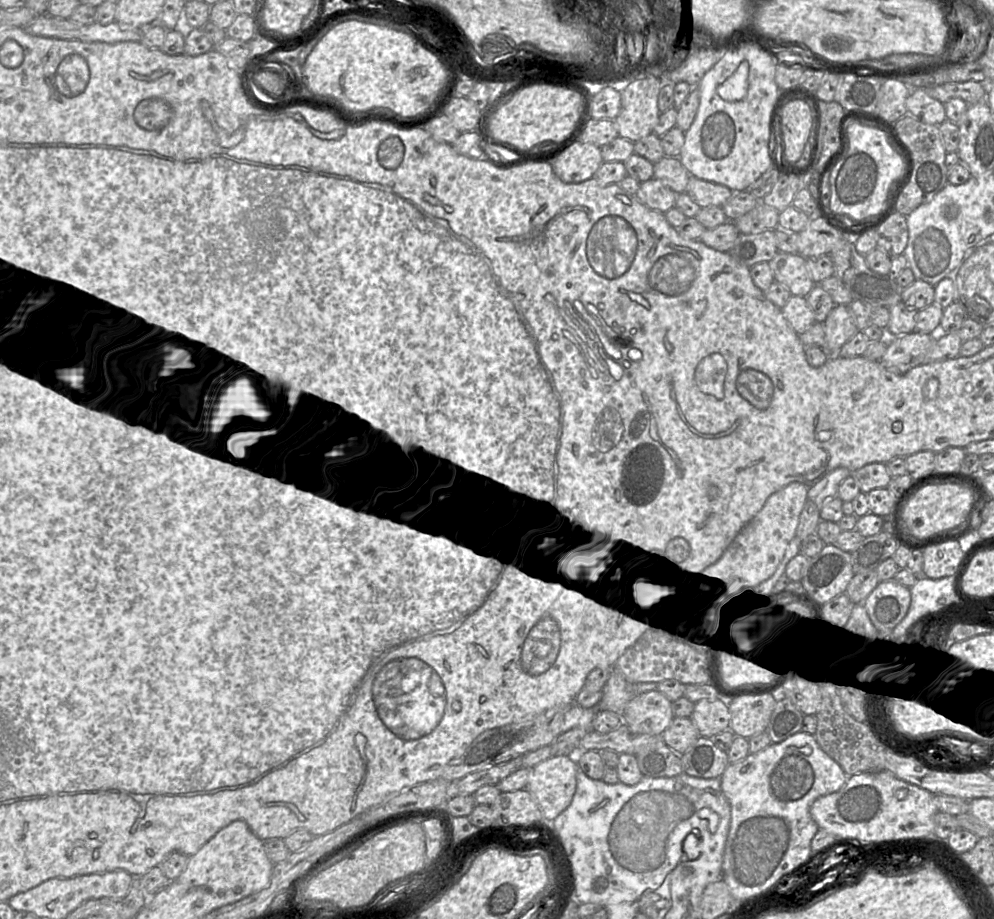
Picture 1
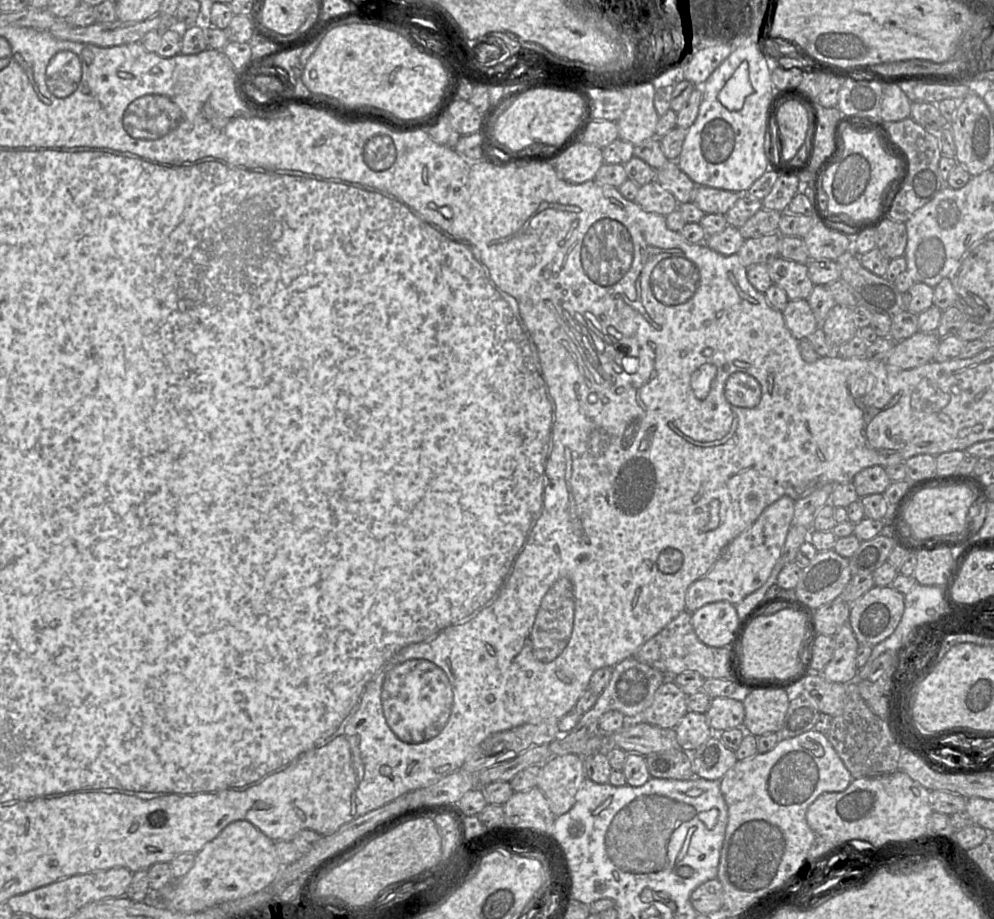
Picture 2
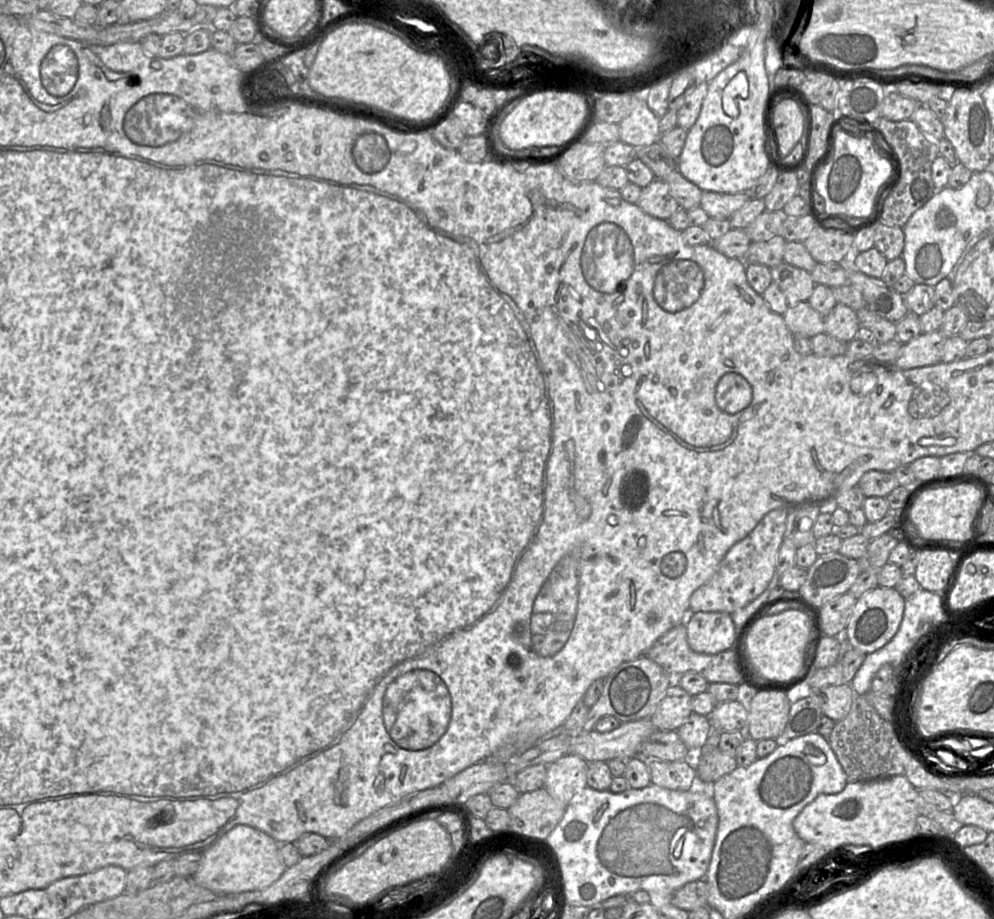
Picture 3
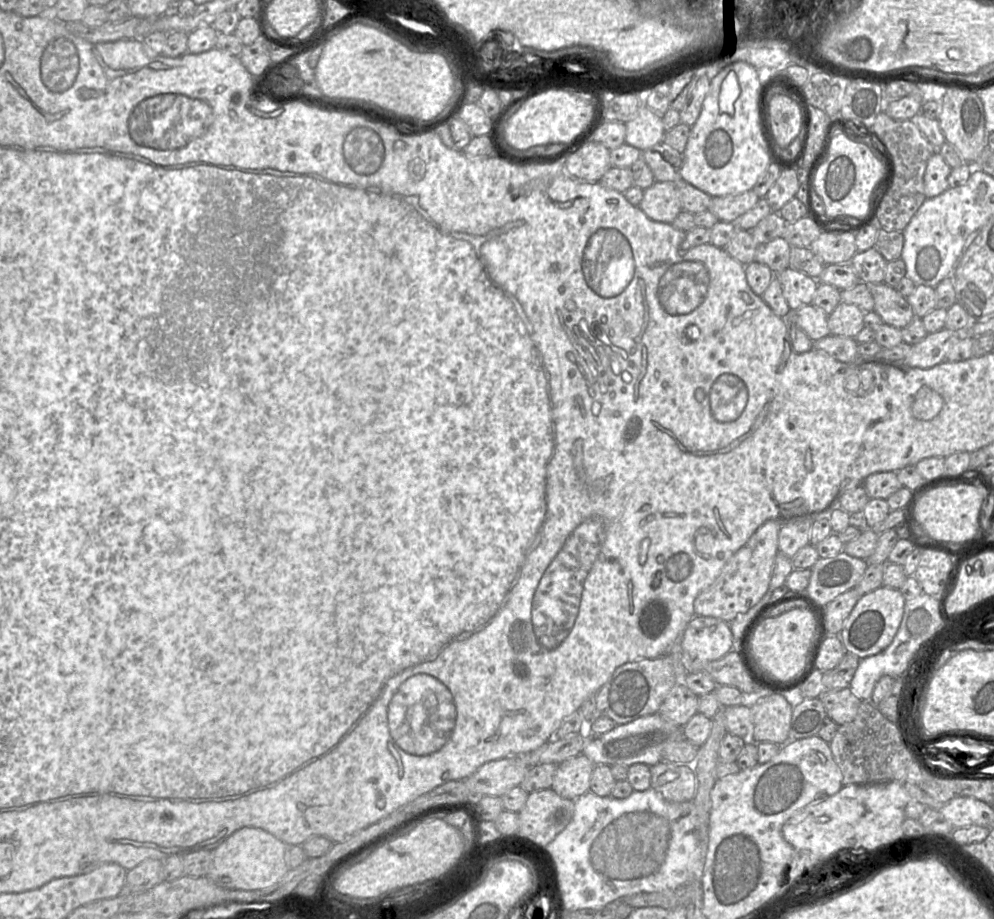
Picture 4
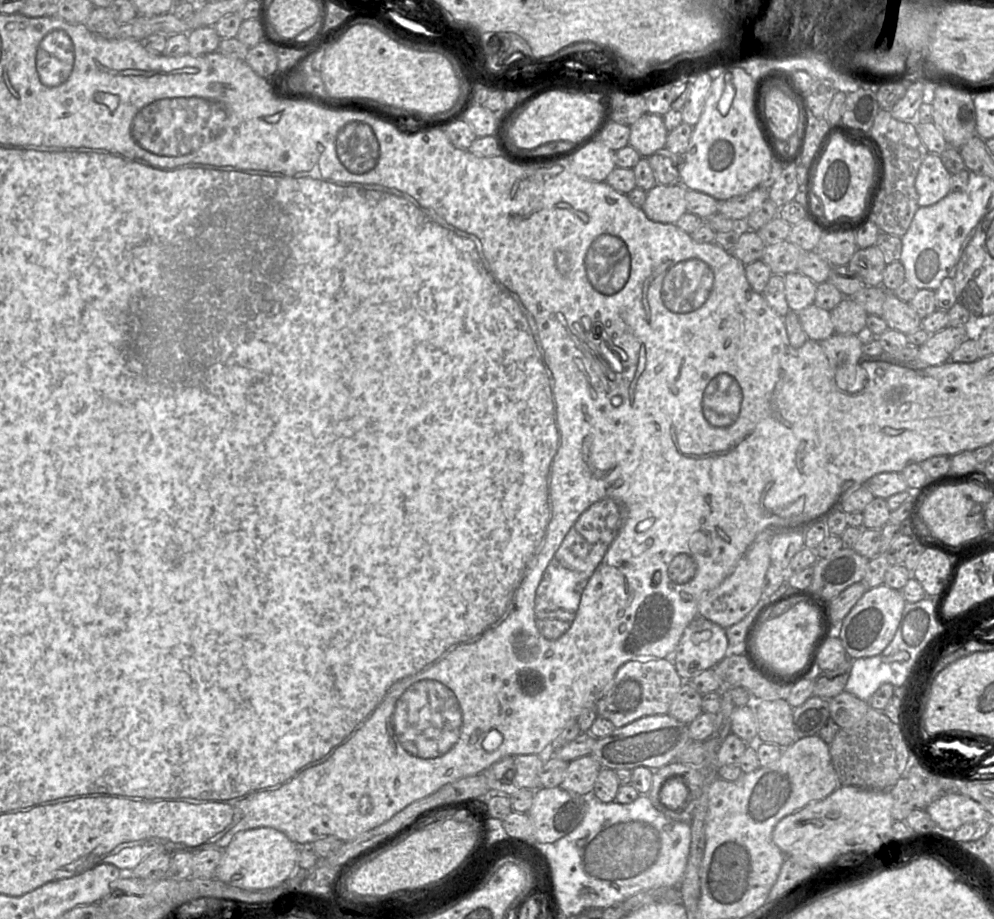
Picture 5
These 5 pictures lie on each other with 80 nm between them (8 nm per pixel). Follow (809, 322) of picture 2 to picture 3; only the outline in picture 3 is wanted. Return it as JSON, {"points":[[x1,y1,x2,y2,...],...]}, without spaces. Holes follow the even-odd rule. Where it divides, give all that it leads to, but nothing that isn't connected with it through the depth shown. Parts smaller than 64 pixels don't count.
{"points":[[808,301,789,306,782,316,794,336,811,339,815,335,825,332,825,316,812,308]]}

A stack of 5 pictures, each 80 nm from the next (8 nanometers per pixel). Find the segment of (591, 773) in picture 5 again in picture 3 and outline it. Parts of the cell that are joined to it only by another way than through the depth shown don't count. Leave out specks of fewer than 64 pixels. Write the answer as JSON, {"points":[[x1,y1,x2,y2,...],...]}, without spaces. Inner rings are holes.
{"points":[[568,754,547,766,544,788,562,807,587,786,588,762]]}

